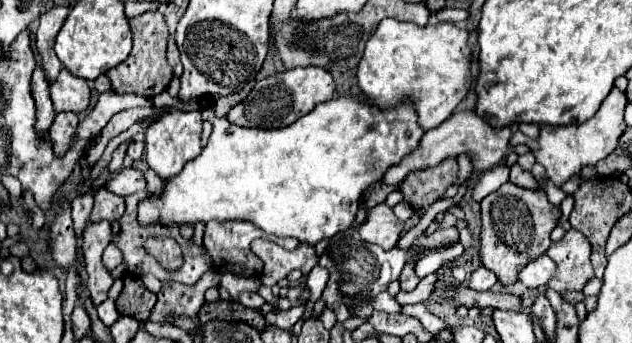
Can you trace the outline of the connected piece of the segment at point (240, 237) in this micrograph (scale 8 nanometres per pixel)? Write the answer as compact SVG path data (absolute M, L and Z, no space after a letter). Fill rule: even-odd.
M209 220L207 226L205 226L205 236L203 236L203 244L207 248L207 252L211 254L213 258L213 268L217 272L233 272L233 274L239 274L239 276L247 276L247 278L255 278L255 276L261 276L261 270L263 270L263 262L251 252L251 242L255 238L265 238L265 240L273 240L275 244L285 244L287 250L295 250L299 240L291 240L291 238L275 238L275 236L267 236L261 228L255 228L255 224L251 222L245 222L245 220L225 220L225 222L219 222L219 220Z

